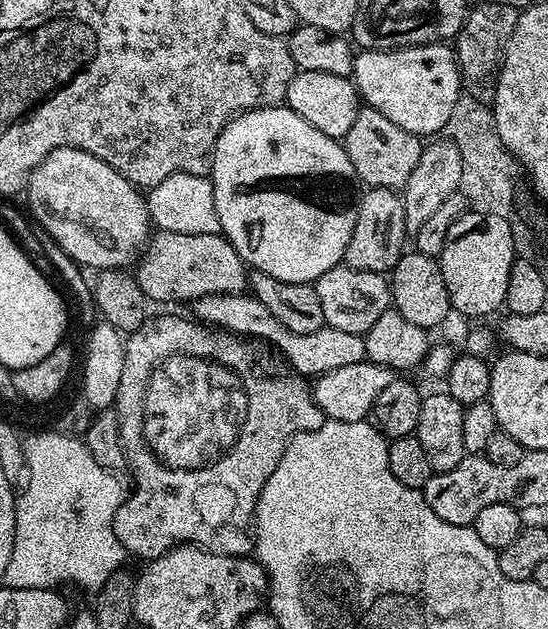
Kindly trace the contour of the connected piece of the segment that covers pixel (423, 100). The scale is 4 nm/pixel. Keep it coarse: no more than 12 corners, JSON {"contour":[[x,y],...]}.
{"contour":[[454,48],[358,50],[368,106],[422,137],[463,92]]}

